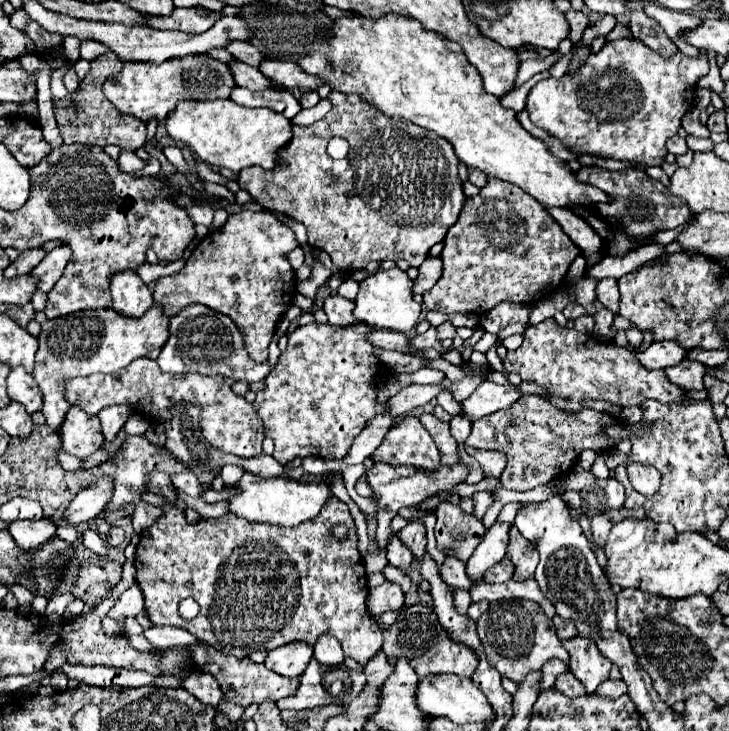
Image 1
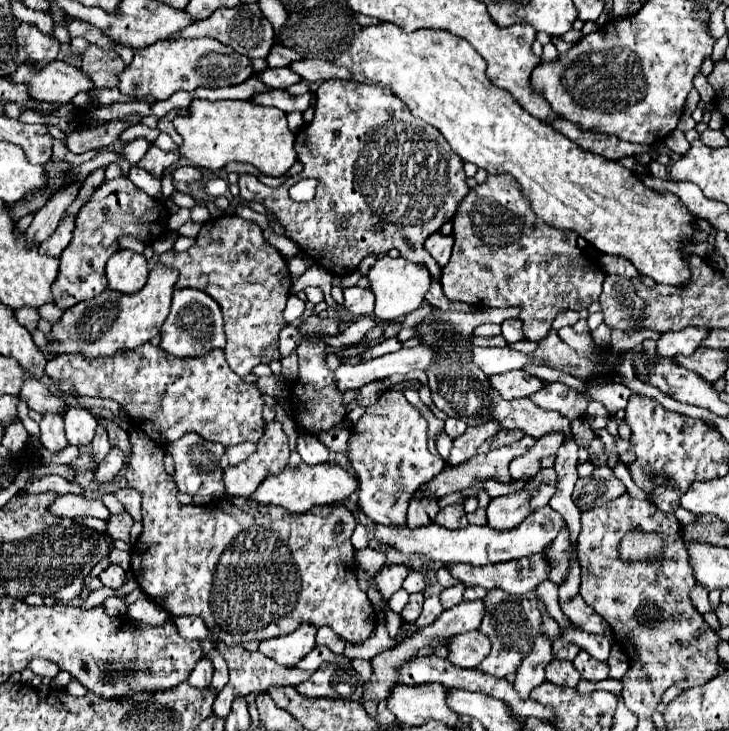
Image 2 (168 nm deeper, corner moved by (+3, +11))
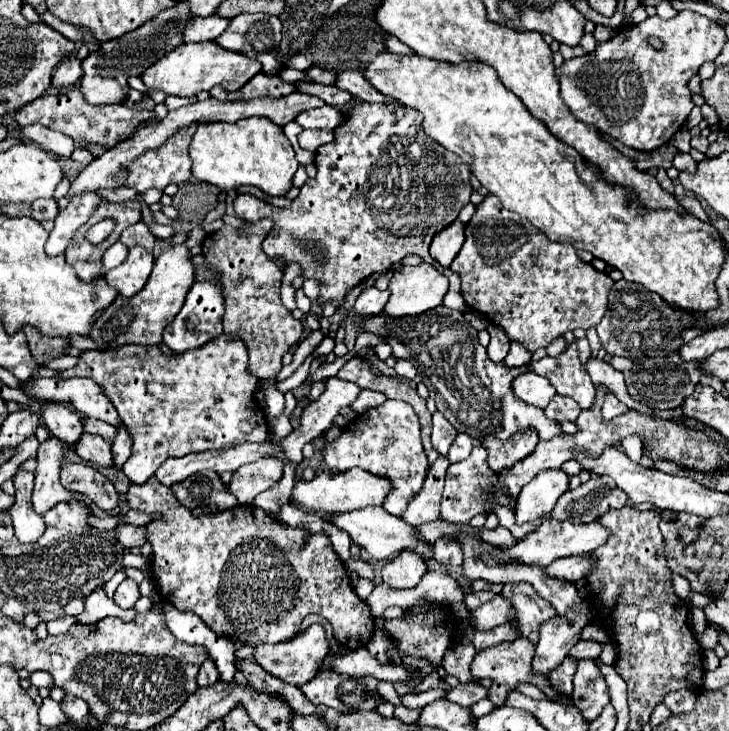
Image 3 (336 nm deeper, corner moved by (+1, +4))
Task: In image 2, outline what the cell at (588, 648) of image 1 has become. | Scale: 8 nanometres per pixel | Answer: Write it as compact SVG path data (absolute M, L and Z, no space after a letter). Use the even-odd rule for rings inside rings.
M580 651L576 655L574 667L582 675L582 679L586 679L586 681L602 681L602 679L608 679L608 665L602 663L602 661L596 661L586 651Z

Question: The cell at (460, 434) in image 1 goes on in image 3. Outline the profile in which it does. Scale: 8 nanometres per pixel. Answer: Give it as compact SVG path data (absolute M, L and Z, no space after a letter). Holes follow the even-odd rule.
M458 434L458 436L456 436L456 440L454 440L454 442L452 442L452 446L450 446L448 460L450 460L450 462L464 460L464 458L468 458L470 450L472 450L472 438L470 438L468 434Z

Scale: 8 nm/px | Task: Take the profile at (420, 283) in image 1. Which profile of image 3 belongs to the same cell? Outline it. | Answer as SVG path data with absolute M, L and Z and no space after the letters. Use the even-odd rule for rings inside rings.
M456 220L434 236L432 246L430 246L430 256L436 262L440 262L444 268L448 268L452 260L456 258L456 254L460 252L462 244L464 244L464 224Z

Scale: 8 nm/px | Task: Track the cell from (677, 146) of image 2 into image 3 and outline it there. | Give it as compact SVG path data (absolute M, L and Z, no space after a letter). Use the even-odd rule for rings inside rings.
M680 152L680 154L674 156L674 168L678 168L678 170L686 170L686 172L692 174L692 172L696 170L696 160L694 160L690 154Z

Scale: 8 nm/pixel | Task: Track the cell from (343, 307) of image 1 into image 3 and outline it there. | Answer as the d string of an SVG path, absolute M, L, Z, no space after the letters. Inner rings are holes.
M366 288L360 296L358 296L358 300L356 300L356 304L354 304L354 310L356 310L356 314L360 314L360 316L376 316L378 312L382 312L382 308L384 308L384 304L386 304L386 300L388 300L388 290L384 290L384 292L380 292L380 290L376 290L376 288Z

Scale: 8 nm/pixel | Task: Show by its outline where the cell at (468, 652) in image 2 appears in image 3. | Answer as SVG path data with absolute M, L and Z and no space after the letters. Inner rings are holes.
M518 638L518 640L514 640L514 642L502 642L502 644L496 644L496 646L478 650L476 656L474 656L474 660L472 660L472 664L470 664L470 672L472 672L472 676L484 676L484 678L490 678L490 680L492 680L488 698L495 707L504 705L504 698L506 698L508 690L512 690L516 682L536 684L540 690L546 692L548 698L556 698L558 694L550 688L548 678L546 678L546 676L534 676L534 674L530 672L532 656L534 656L534 644L530 644L530 642L524 640L524 638Z

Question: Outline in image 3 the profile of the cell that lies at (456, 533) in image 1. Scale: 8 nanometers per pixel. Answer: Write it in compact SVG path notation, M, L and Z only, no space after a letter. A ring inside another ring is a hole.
M444 536L436 542L436 552L434 552L434 560L440 564L452 564L452 566L460 566L462 564L462 552L460 552L460 544L456 544L456 540Z

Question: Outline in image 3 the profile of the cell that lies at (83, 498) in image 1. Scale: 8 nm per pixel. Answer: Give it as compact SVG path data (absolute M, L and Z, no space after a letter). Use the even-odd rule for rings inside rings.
M120 426L118 428L118 436L112 442L112 460L114 460L114 468L116 470L122 470L124 462L130 456L130 448L132 448L132 438L130 438L128 430L124 426Z

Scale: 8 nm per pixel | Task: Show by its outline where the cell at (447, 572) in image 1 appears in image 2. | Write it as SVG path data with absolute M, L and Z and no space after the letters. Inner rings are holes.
M542 553L498 565L474 567L462 563L462 565L448 565L448 569L466 587L472 585L480 585L484 589L498 587L512 595L528 593L550 577L550 561Z

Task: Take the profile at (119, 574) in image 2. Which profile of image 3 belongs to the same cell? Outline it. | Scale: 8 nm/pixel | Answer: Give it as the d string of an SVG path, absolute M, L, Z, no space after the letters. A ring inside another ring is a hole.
M126 578L114 592L114 602L120 606L120 608L132 608L134 602L140 598L140 592L138 592L138 584L130 578Z

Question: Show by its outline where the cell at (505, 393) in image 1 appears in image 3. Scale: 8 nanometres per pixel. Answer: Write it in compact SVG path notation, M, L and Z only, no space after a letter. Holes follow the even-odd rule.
M528 372L528 374L520 374L514 382L512 382L512 392L514 396L518 396L520 400L532 404L532 406L538 406L538 408L544 408L548 406L548 402L552 400L552 396L556 394L554 386L544 378L544 376L538 376L534 372Z

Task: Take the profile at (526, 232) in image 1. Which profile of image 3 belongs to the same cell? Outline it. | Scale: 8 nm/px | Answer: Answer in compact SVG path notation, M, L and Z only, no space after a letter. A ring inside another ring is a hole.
M492 194L476 206L474 216L466 224L466 242L450 270L454 270L462 280L462 296L468 308L484 314L492 324L504 328L512 340L518 340L530 352L546 348L550 340L562 336L566 330L588 330L590 326L596 326L606 312L606 296L614 286L614 280L606 272L598 272L592 264L580 260L570 244L548 240L530 222L524 224L518 214L504 210L500 200Z

